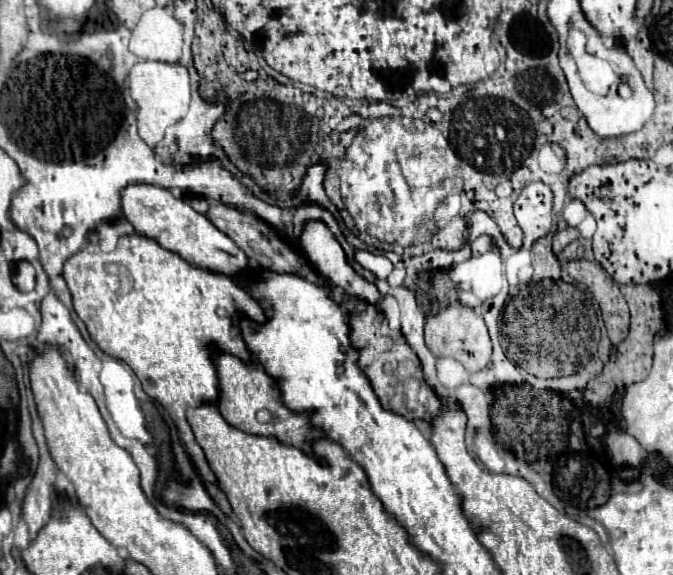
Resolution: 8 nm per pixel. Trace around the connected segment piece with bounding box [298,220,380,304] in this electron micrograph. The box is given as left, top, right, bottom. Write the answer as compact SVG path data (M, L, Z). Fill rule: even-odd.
M312 220L312 222L306 222L306 228L304 228L304 234L300 236L298 240L302 252L308 256L308 260L312 260L318 268L318 272L322 272L332 284L336 284L338 288L342 288L346 294L350 296L358 296L370 304L378 304L380 302L380 294L378 294L378 288L370 282L366 282L362 276L358 276L346 262L346 254L342 250L342 246L336 242L336 238L332 236L332 232L328 230L328 226L324 222L318 222L318 220Z

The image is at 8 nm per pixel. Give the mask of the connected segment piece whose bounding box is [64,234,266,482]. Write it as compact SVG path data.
M138 234L120 238L114 252L102 252L94 242L86 244L64 264L64 280L72 292L74 310L86 324L92 340L100 346L102 352L120 358L136 372L144 392L160 402L172 416L200 476L206 482L216 482L216 476L210 470L202 448L196 444L190 424L186 422L186 410L196 408L198 404L212 404L220 396L216 366L212 362L212 348L220 354L238 356L246 364L252 360L240 336L240 320L242 316L246 316L258 324L264 324L266 314L260 304L236 280L196 268L182 260L176 252L162 248L156 240Z

